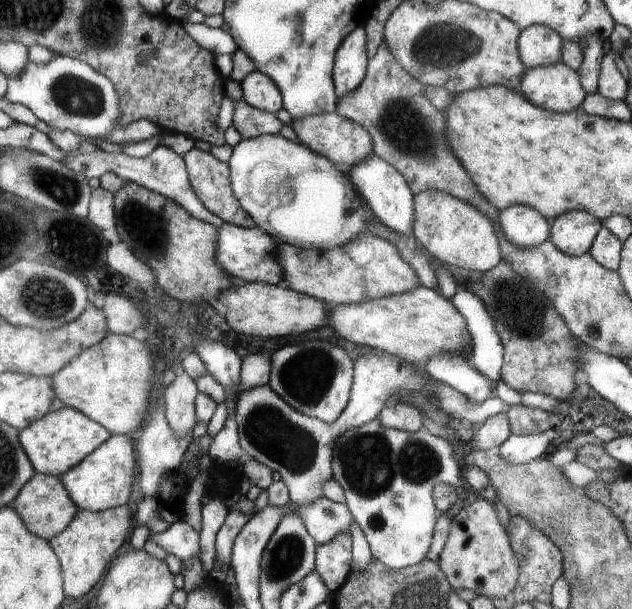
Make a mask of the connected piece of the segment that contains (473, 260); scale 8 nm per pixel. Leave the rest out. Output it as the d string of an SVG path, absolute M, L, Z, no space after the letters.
M428 189L415 193L415 217L411 234L439 262L479 274L492 270L502 260L500 236L492 218L468 202L458 200L446 192Z

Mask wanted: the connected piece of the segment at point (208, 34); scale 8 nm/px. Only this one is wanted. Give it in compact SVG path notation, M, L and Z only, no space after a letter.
M186 12L179 21L187 29L187 33L204 48L216 55L231 55L236 48L239 48L228 30L222 30L220 27L211 28L205 23L190 23L187 20L188 13Z

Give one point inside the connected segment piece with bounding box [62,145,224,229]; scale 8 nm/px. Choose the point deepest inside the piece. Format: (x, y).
(163, 171)

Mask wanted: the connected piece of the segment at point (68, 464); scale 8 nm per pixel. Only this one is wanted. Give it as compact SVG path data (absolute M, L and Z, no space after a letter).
M72 407L49 412L20 431L20 444L35 464L37 473L62 476L76 464L80 464L91 452L107 442L113 434L98 421Z

